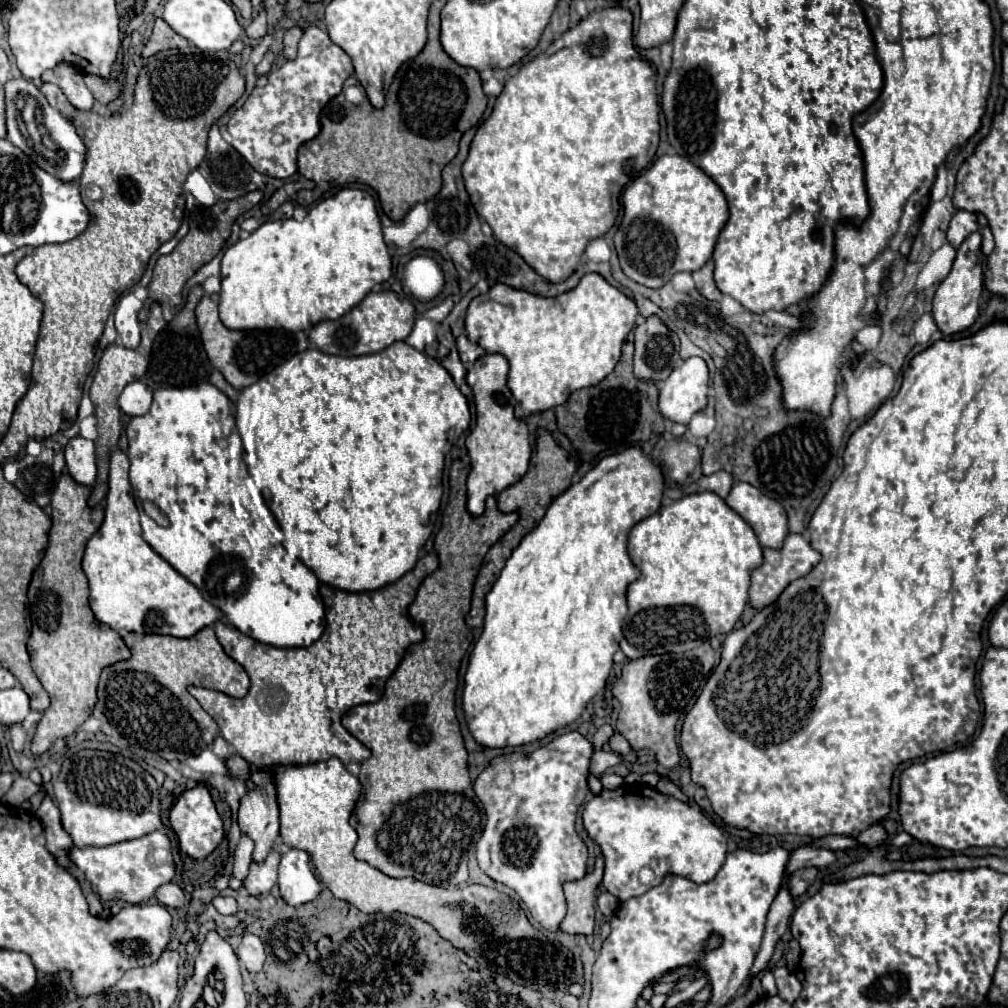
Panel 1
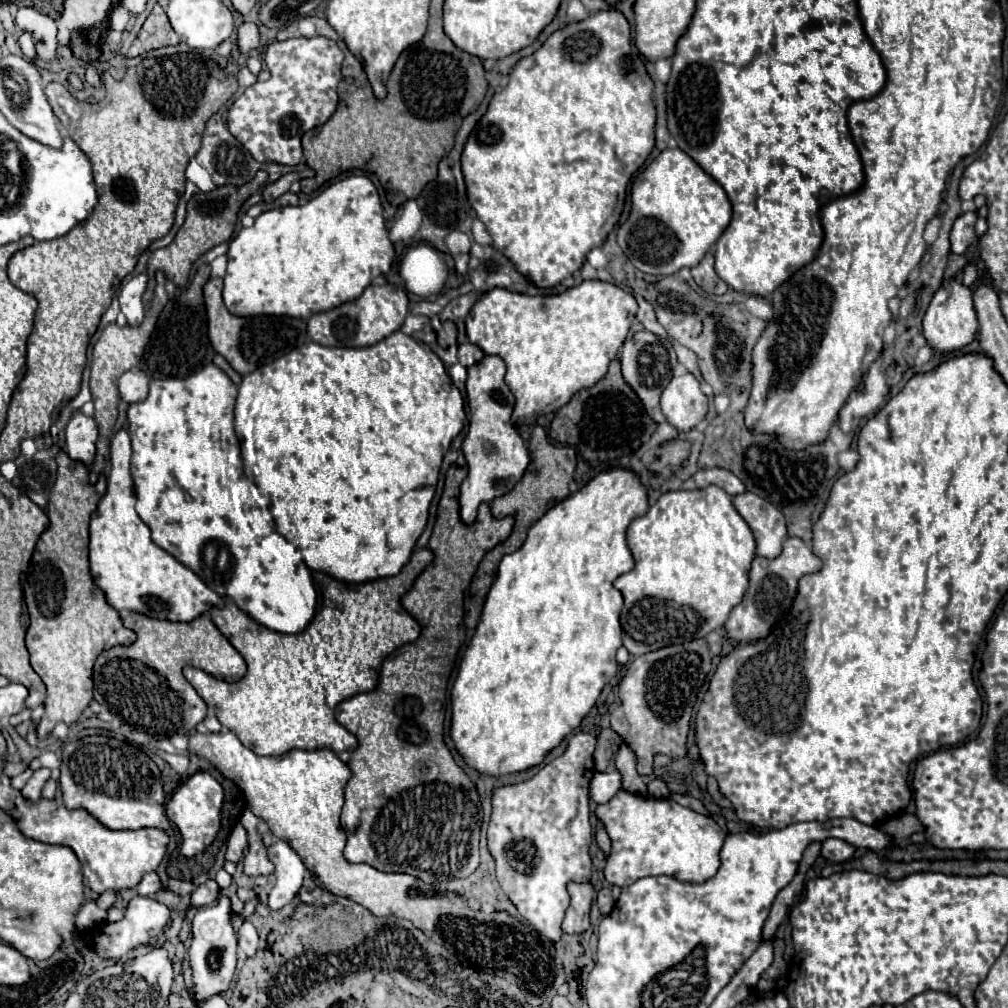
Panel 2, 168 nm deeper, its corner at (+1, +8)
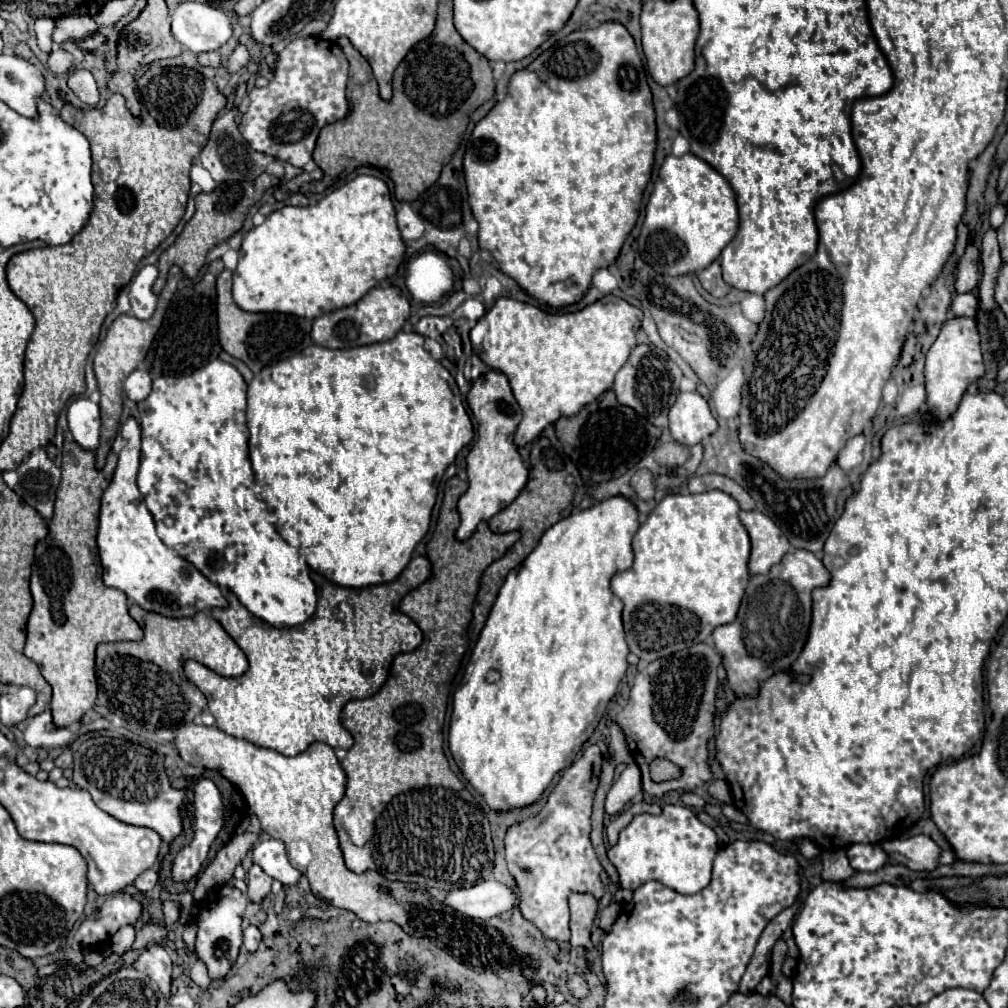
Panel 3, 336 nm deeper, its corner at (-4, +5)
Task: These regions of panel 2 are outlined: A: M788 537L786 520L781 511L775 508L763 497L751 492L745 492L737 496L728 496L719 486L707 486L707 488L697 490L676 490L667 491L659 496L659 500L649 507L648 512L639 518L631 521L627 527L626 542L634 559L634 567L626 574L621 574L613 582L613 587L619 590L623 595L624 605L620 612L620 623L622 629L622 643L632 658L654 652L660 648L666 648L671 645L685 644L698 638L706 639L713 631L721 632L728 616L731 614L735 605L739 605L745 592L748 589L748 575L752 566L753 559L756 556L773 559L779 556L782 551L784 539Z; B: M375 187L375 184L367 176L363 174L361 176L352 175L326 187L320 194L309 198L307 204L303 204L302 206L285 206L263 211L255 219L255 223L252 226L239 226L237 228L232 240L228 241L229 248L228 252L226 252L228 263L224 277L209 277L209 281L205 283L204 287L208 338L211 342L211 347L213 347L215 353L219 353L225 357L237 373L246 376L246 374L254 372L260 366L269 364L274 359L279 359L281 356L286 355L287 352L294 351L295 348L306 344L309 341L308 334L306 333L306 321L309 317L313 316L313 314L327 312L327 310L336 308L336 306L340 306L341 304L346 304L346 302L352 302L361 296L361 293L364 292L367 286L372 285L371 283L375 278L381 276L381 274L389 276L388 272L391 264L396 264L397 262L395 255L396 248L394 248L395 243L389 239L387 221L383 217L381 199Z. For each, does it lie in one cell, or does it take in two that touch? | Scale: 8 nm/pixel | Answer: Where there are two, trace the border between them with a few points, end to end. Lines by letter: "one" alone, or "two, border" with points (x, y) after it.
A: two, border (732, 497), (732, 505), (754, 537), (756, 555)
B: two, border (224, 277), (221, 297), (224, 305), (233, 314), (288, 315), (306, 320)

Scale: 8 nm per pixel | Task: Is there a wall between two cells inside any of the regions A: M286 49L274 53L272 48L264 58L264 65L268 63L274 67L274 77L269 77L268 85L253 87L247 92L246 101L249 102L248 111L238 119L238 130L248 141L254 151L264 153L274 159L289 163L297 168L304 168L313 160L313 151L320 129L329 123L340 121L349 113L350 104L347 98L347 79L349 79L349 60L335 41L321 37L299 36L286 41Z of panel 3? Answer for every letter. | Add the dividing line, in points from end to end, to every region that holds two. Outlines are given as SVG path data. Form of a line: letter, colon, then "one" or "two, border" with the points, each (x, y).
A: one

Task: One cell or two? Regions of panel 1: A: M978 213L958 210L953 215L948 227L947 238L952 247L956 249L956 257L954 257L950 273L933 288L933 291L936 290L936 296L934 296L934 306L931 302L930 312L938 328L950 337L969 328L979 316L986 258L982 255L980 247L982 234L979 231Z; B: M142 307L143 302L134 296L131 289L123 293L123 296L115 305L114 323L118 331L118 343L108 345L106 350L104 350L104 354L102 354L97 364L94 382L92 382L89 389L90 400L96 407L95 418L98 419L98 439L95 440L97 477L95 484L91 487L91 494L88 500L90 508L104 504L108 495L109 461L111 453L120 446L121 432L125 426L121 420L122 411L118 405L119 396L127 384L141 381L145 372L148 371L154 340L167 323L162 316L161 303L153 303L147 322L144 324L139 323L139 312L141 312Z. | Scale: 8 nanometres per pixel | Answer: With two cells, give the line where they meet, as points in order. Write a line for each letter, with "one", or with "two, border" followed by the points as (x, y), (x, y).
A: two, border (978, 231), (972, 231), (956, 249)
B: two, border (142, 324), (138, 345), (134, 348), (129, 348), (117, 343)

